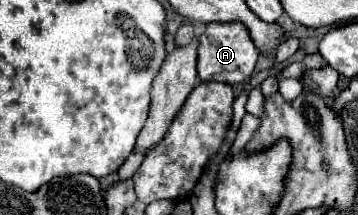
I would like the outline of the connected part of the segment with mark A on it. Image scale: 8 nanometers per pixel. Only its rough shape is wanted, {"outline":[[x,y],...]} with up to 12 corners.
{"outline":[[206,24],[200,80],[238,84],[260,52],[244,24]]}

